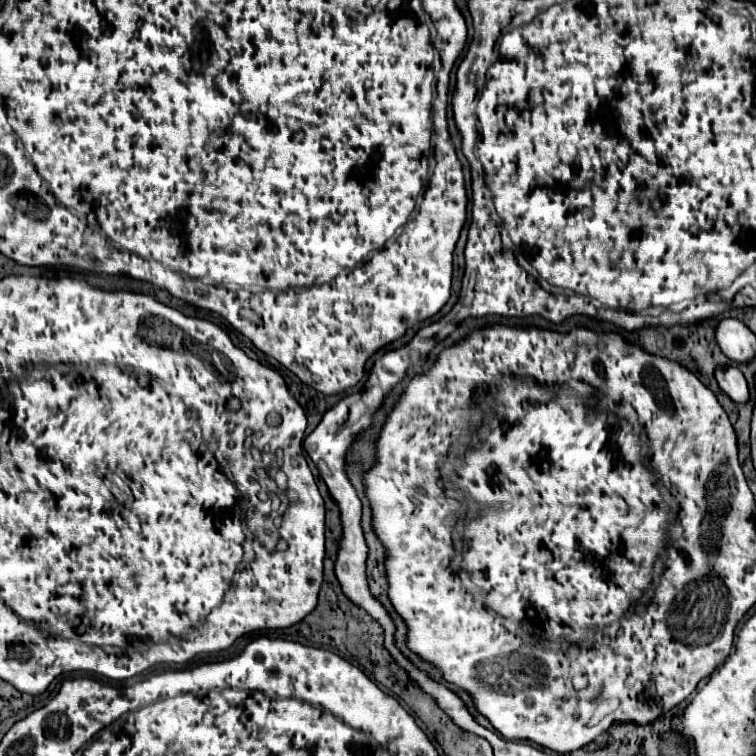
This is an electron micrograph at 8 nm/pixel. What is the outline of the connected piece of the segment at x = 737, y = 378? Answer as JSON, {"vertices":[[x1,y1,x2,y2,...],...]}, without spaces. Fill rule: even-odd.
{"vertices":[[717,368,715,378,719,382,719,388,737,404,749,402,749,386,741,374,739,368]]}

